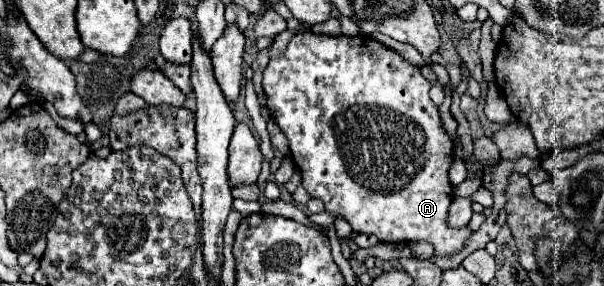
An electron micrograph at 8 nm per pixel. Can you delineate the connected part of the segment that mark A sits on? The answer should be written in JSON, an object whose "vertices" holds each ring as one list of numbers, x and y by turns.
{"vertices":[[304,32,290,40,280,58,268,62,262,88,268,98,266,106,286,134,294,164,302,172,302,186,312,198,324,202,326,212,344,218,358,234,374,234,380,242,430,242,436,258,464,250,472,230,448,224,448,208,454,200,448,178,454,140,444,130,440,112,428,96,432,84,416,66,366,34,350,38]]}

